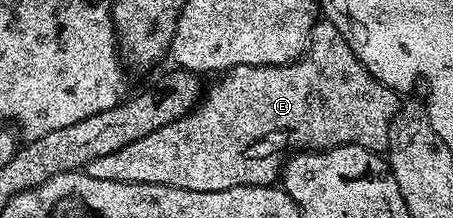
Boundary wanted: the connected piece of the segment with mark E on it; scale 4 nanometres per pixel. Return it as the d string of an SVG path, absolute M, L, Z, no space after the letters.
M317 21L312 26L312 32L308 38L308 49L296 60L295 63L283 63L267 67L266 65L238 65L230 67L219 76L220 79L212 88L203 92L202 98L197 103L193 111L183 115L178 121L170 121L170 125L162 125L162 129L154 129L150 137L142 137L142 141L130 141L124 149L118 149L118 153L106 153L104 157L94 157L82 169L85 175L101 179L102 181L122 181L123 183L149 183L150 185L166 185L167 187L177 187L178 189L190 189L191 191L221 191L222 189L234 189L235 187L270 187L281 178L284 164L290 153L298 151L329 151L332 147L342 145L358 145L367 151L377 153L383 152L388 146L390 137L390 125L396 116L398 106L397 92L390 90L382 81L378 81L358 61L354 49L338 33L338 29L333 23L327 21Z

